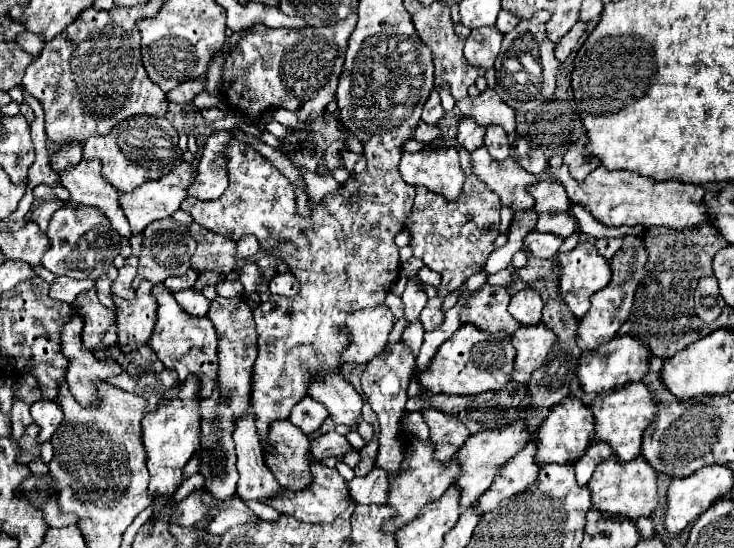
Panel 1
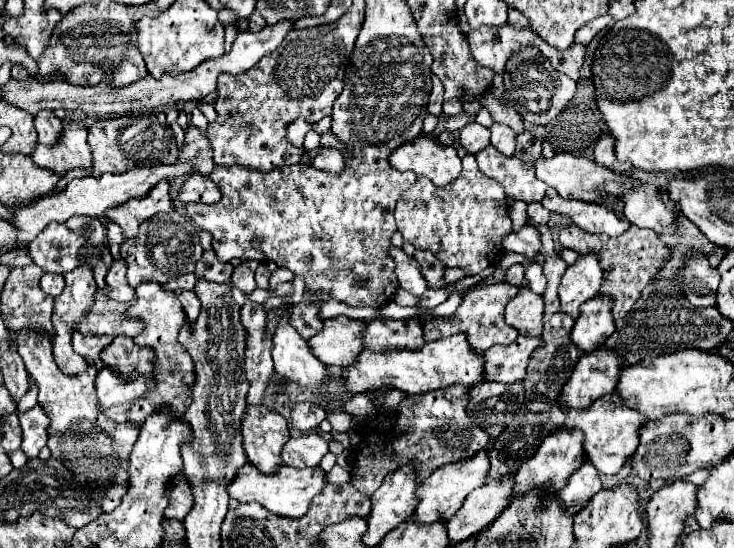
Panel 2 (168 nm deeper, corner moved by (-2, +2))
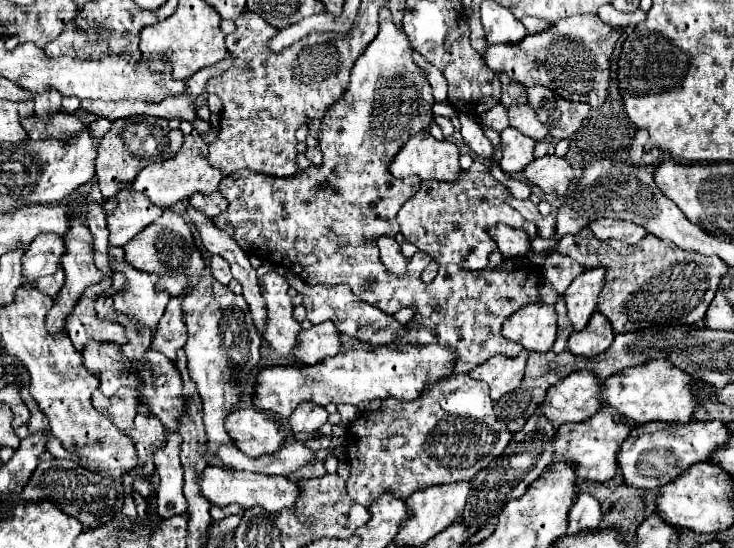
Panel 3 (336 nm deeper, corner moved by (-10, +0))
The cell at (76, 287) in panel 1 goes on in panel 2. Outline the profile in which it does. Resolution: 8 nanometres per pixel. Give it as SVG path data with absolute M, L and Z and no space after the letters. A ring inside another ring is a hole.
M44 273L40 277L40 289L50 297L58 297L58 293L64 289L64 277L56 273Z

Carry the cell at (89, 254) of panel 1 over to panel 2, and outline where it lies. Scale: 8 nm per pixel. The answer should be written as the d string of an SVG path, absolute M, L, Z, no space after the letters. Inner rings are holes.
M72 217L66 223L50 223L34 241L28 243L28 257L46 273L68 273L82 263L94 265L104 249L106 227L94 217Z

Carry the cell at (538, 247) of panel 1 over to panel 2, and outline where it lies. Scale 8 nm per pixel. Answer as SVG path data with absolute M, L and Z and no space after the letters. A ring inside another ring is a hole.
M524 225L520 231L512 231L502 241L504 251L522 253L528 259L534 259L538 255L540 245L542 245L540 243L540 233L534 227L530 227L530 225Z

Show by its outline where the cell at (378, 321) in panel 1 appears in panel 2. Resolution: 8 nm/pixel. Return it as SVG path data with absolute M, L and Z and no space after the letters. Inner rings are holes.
M346 315L332 317L324 321L320 333L308 339L310 353L314 353L314 357L326 365L350 365L364 347L362 329L362 321L350 319Z

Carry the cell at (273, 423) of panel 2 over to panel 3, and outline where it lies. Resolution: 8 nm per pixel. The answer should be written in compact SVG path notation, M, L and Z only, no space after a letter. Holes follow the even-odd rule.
M238 409L228 419L228 431L234 445L248 457L274 455L284 445L284 433L278 421L264 419L260 409Z

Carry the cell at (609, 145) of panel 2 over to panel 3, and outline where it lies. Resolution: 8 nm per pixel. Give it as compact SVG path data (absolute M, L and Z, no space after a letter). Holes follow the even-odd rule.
M636 131L636 135L634 135L632 141L630 141L630 161L632 161L634 165L640 165L642 157L646 155L644 145L646 145L646 133L644 133L644 131Z

